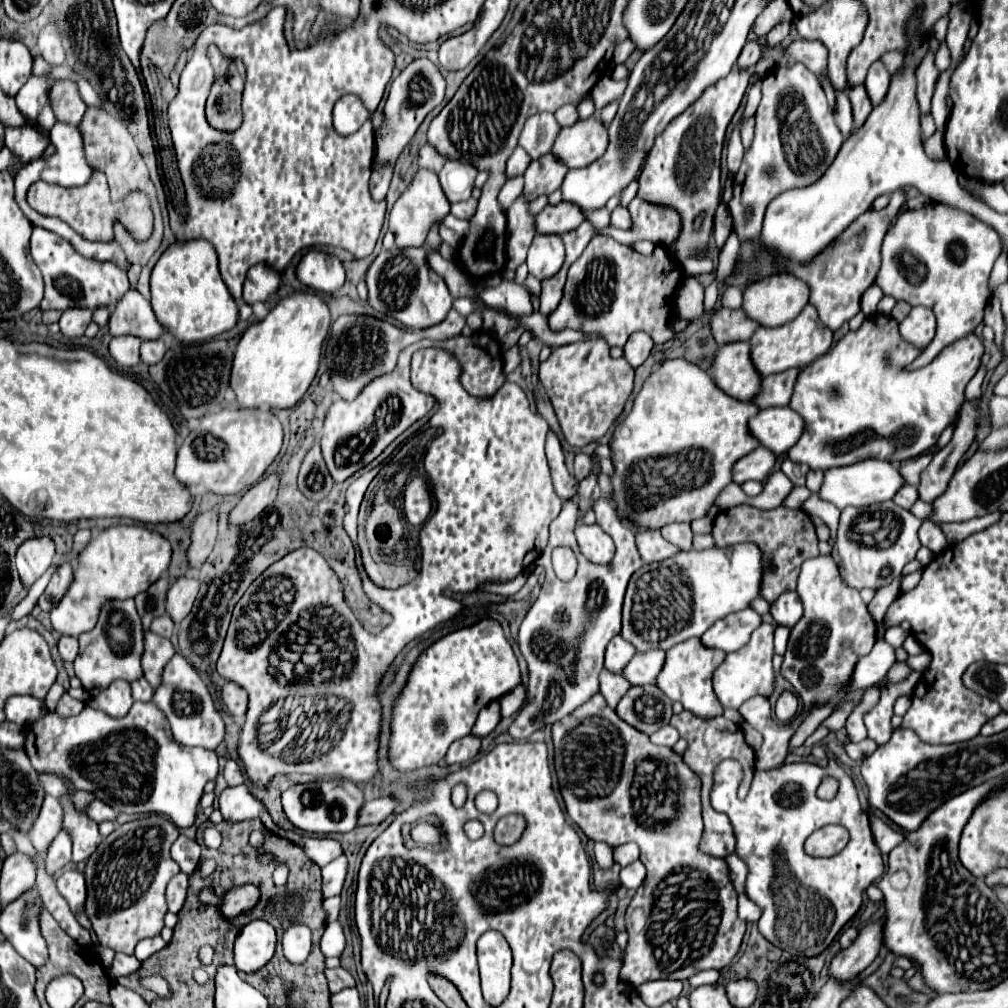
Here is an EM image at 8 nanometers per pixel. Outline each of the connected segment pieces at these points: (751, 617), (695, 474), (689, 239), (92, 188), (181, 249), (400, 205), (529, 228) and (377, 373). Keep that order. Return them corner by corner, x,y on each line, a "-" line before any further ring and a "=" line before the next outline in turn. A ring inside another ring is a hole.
749,607
713,623
709,631
703,633
701,641
707,647
715,647
731,653
741,649
749,641
753,629
757,629
759,625
761,625
761,615
=
667,359
643,383
631,413
615,427
611,439
611,459
615,465
613,499
617,515
633,525
661,529
667,523
691,523
707,513
717,493
731,483
731,469
749,451
759,447
759,441
749,431
749,419
757,413
755,403
743,403
717,389
711,375
685,359
-
671,497
671,503
655,503
=
761,59
757,65
741,71
733,69
727,77
711,85
685,113
675,117
665,133
657,137
649,157
639,175
639,191
637,197
651,203
651,205
667,205
675,209
681,217
681,231
679,237
669,245
669,253
675,261
683,263
689,257
697,257
707,245
713,229
713,215
715,209
723,203
723,183
719,177
719,163
721,163
721,149
727,125
731,123
735,111
741,105
741,99
749,87
749,79
753,75
765,75
773,67
773,59
-
699,211
707,211
703,227
699,233
693,233
693,219
=
95,171
93,179
87,185
71,189
39,181
29,189
29,205
43,215
55,215
59,219
65,219
77,233
81,233
81,237
89,241
110,242
114,239
115,205
109,199
109,187
101,171
=
207,241
169,245
151,273
151,307
163,329
181,343
205,341
231,331
239,309
223,283
217,267
217,253
=
419,169
417,177
409,185
409,189
395,201
391,213
389,213
389,229
395,235
395,245
399,249
405,247
421,247
425,241
425,235
433,223
439,223
449,213
449,201
439,185
437,173
=
517,197
507,211
507,267
513,271
525,261
535,237
533,217
535,215
529,213
529,201
525,201
525,197
=
451,311
441,325
433,325
423,331
409,331
409,329
399,329
387,321
381,321
371,315
341,315
335,323
331,323
329,337
325,339
323,347
323,361
327,365
327,373
331,377
333,391
343,399
343,401
353,401
357,393
369,381
375,377
381,377
385,373
391,373
397,365
397,355
409,347
411,343
419,339
431,339
431,341
447,341
455,335
461,333
465,327
465,317
457,315

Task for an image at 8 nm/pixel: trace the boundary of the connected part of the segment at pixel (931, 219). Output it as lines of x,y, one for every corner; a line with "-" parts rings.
931,203
917,211
903,211
889,227
883,239
883,263
875,283
885,295
905,301
911,307
929,307
937,317
937,333
933,341
907,369
925,367
947,345
967,337
983,323
983,313
991,299
989,275
999,253
1001,241
995,229
965,211
941,203

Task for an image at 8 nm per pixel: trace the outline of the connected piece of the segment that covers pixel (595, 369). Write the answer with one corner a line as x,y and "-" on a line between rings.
589,339
553,349
549,359
539,365
539,381
557,413
565,439
581,449
599,441
623,413
633,391
633,367
623,357
613,359
605,339

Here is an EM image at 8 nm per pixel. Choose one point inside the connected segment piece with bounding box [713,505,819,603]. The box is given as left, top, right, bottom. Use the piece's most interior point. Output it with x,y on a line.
787,537

